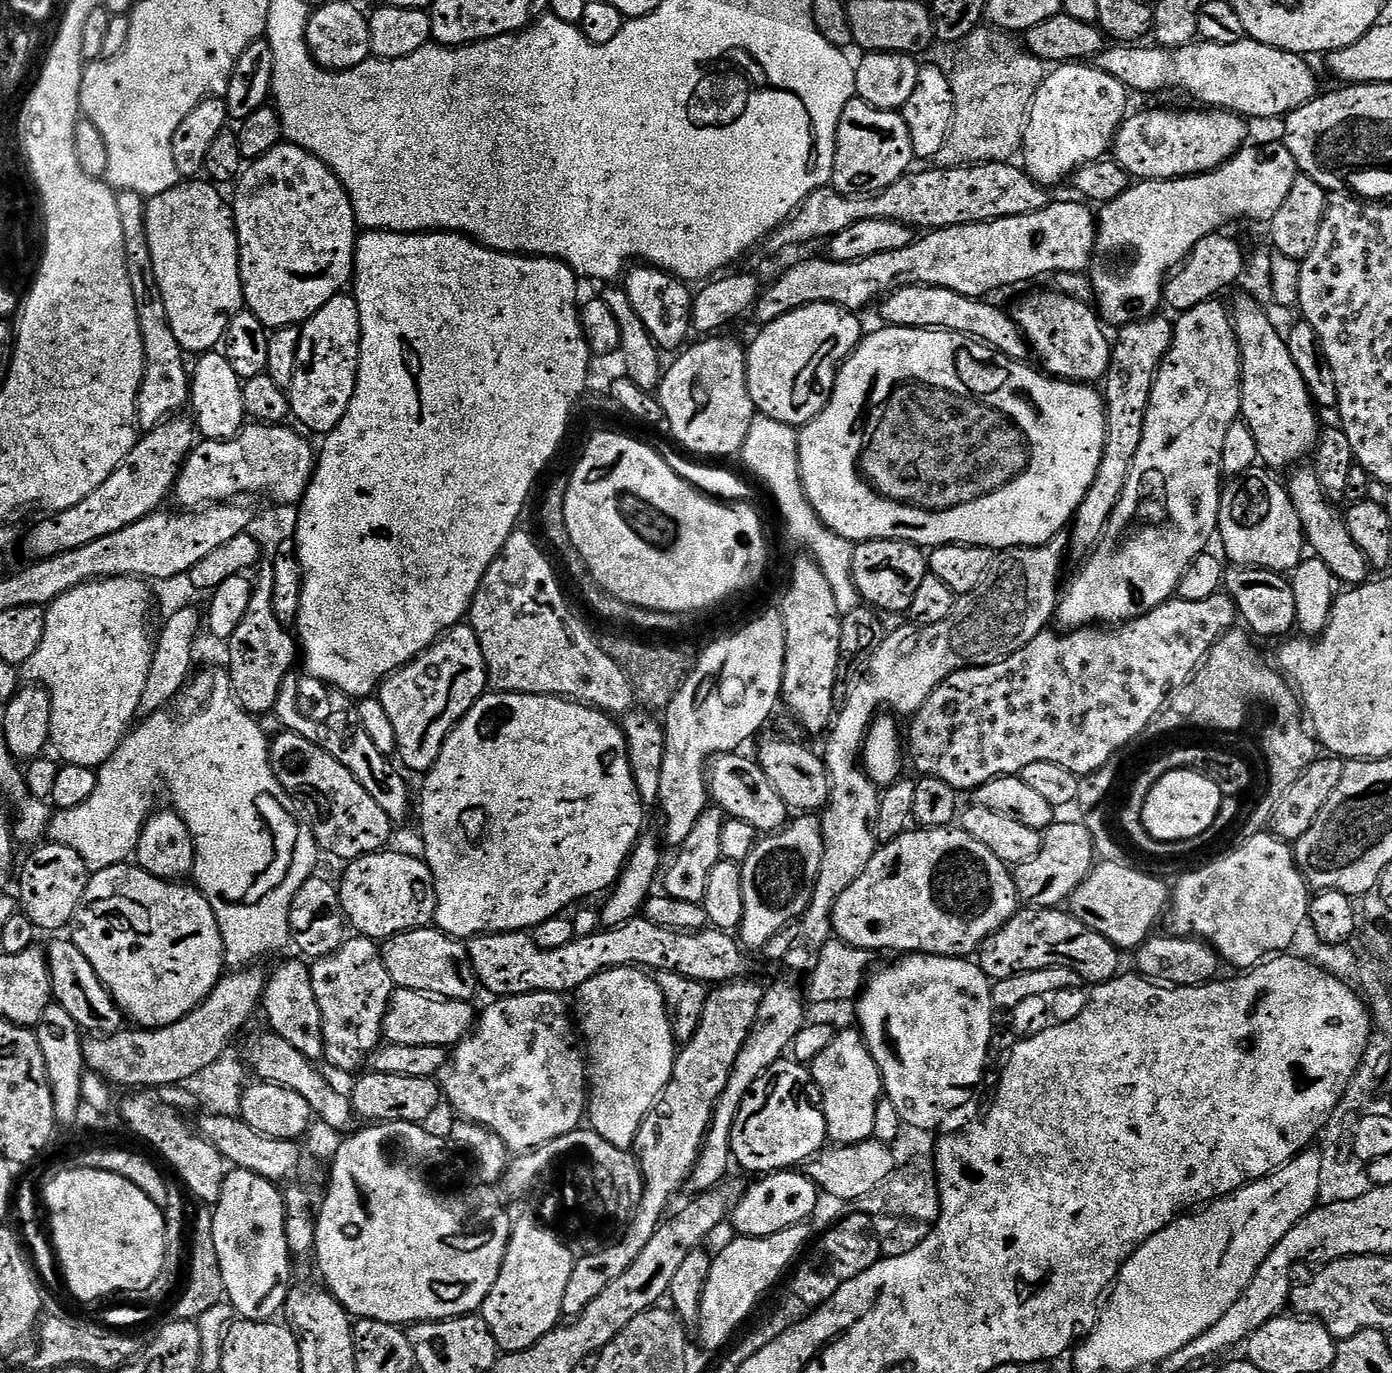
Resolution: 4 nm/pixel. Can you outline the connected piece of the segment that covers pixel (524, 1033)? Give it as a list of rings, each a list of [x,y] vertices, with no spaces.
[[[531,992],[521,996],[505,996],[493,999],[491,1001],[492,1005],[481,1016],[479,1013],[478,1023],[472,1031],[459,1044],[455,1045],[450,1056],[450,1067],[442,1080],[443,1099],[447,1103],[448,1100],[452,1103],[453,1110],[458,1114],[457,1117],[473,1120],[476,1124],[491,1128],[494,1134],[498,1134],[498,1138],[502,1138],[502,1142],[506,1142],[508,1149],[516,1154],[528,1153],[543,1146],[543,1144],[551,1142],[552,1139],[562,1138],[563,1135],[570,1134],[581,1127],[580,1119],[583,1121],[586,1116],[586,1109],[590,1103],[590,1068],[586,1063],[581,1041],[578,1039],[578,1028],[574,1023],[569,1001],[567,1004],[564,1000],[567,999],[558,992]]]

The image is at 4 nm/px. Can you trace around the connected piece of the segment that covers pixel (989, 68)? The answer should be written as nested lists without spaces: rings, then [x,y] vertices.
[[[981,26],[963,45],[964,61],[951,73],[956,99],[954,122],[948,140],[934,157],[939,167],[1003,164],[1023,149],[1028,116],[1044,81],[1046,64],[1016,40],[1019,39],[1015,35],[1003,30]]]

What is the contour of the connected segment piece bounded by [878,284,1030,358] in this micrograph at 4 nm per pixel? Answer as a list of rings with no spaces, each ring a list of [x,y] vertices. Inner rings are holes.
[[[924,284],[900,288],[879,301],[880,316],[885,325],[893,328],[934,328],[942,332],[961,332],[973,340],[982,340],[996,351],[1013,358],[1024,358],[1030,345],[1011,315],[987,299],[963,296],[954,290],[928,288]]]

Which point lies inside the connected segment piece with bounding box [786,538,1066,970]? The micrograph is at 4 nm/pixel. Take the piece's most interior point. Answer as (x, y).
(1018, 599)

